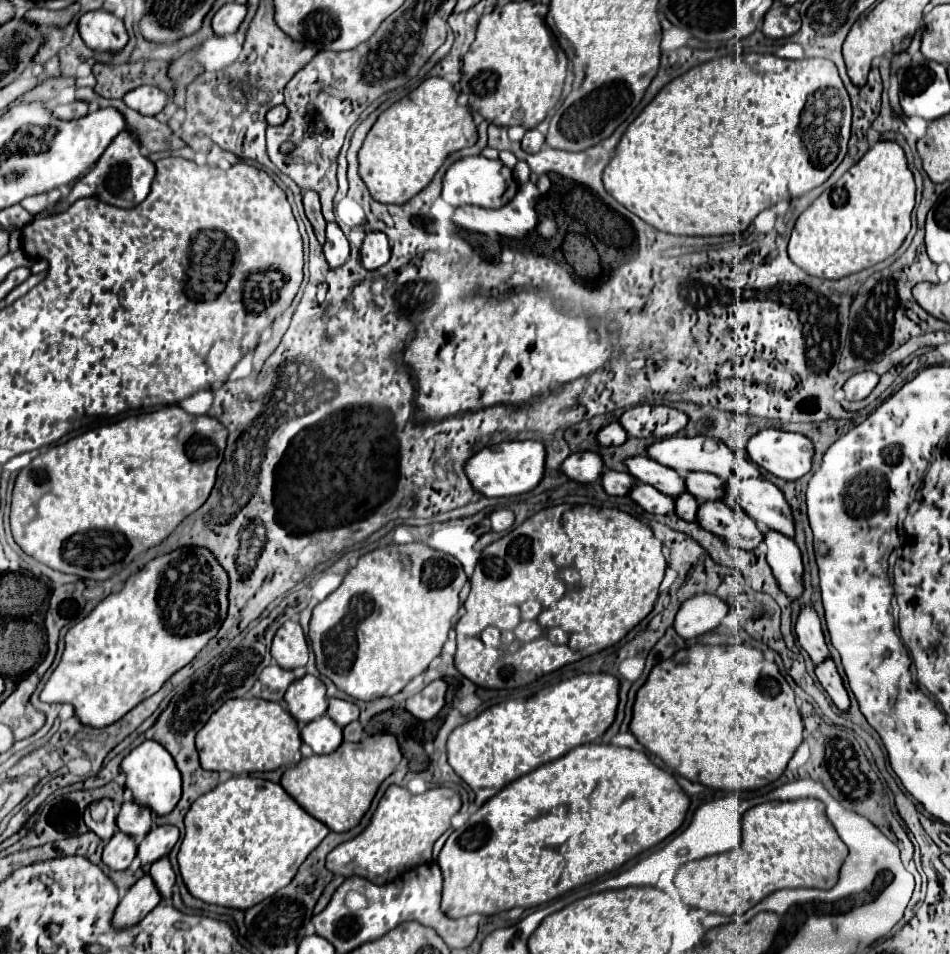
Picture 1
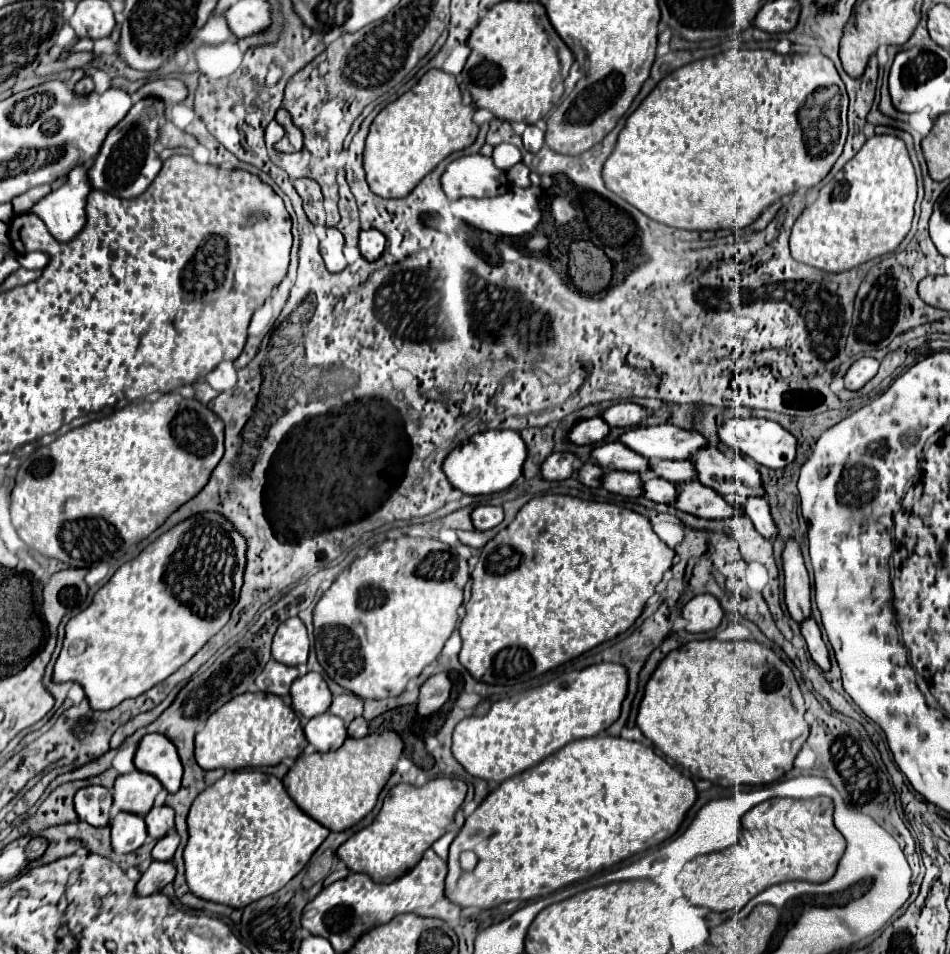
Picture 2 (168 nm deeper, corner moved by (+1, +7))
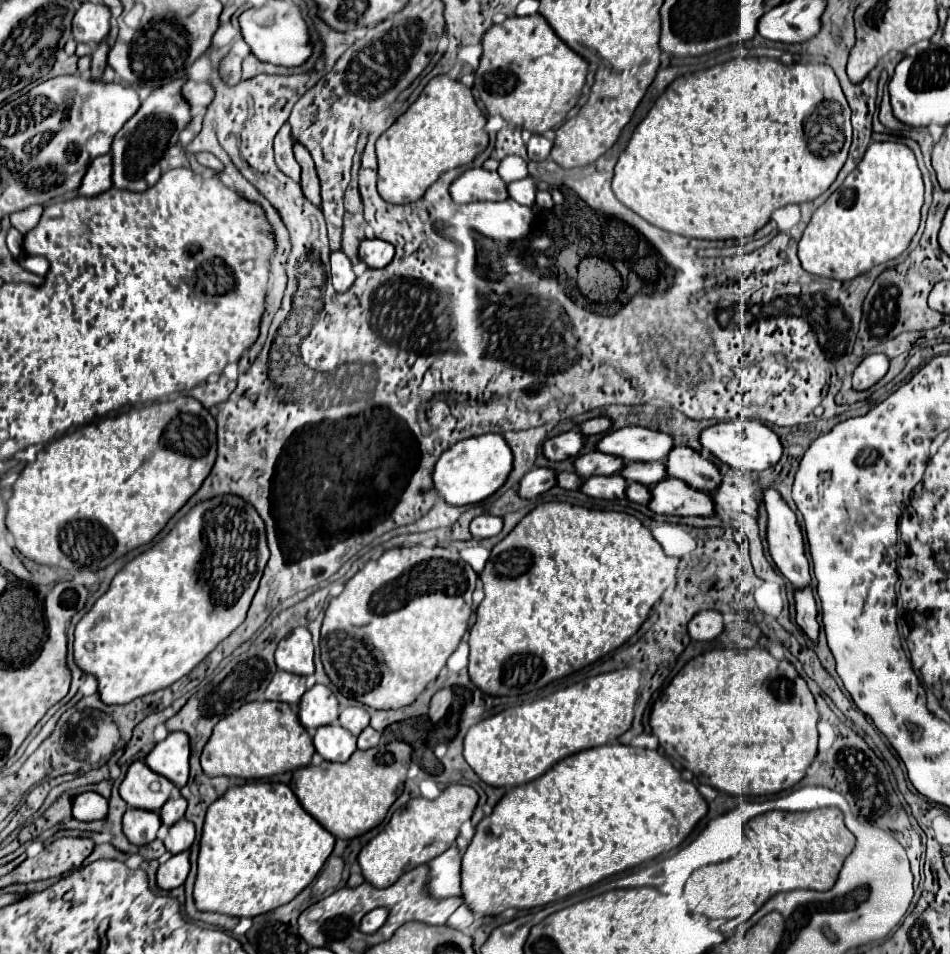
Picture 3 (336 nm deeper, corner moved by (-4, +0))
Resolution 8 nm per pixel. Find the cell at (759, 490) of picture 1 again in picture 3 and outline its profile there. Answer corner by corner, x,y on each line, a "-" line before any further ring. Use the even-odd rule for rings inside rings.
687,446
673,448
665,466
673,478
679,478
691,488
707,494
711,494
723,482
723,474
715,466
715,462
703,458
697,450
691,450

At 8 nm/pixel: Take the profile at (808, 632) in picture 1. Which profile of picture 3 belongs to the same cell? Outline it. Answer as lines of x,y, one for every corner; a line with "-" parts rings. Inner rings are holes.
765,490
763,492
763,502
767,506
767,514
769,514
769,530
767,530
767,542
769,542
769,552
771,558
777,566
777,570
791,580
795,590
803,590
807,586
811,586
811,576
809,576
809,562
805,556
805,542
803,542
803,534
801,528
797,524
795,514
789,510
789,506
785,504
785,500
779,496
779,492
775,490

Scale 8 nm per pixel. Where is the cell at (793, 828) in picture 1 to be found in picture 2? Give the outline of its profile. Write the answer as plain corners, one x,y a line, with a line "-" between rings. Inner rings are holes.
828,797
814,799
770,799
744,815
738,823
738,843
716,855
702,855
686,863
678,875
684,897
712,911
738,911
752,897
780,881
802,879
810,883
828,881
846,849
844,835
832,821
834,805

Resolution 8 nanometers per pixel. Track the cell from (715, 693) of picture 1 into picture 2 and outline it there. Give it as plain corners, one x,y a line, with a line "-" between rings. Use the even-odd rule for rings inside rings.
704,639
668,653
652,673
638,709
640,731
668,757
692,775
722,787
768,785
782,779
806,743
810,731
804,721
804,697
792,669
758,641

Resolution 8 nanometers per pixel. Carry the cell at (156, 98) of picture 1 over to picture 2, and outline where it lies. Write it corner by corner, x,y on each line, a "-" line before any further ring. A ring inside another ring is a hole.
164,77
164,79
156,79
140,87
134,93
134,99
142,99
144,95
160,95
160,99
164,99
166,103
180,103
188,97
188,87
180,79

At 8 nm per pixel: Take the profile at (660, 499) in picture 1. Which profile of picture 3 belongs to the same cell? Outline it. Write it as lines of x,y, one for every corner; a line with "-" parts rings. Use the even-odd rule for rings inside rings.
621,474
591,476
583,482
581,492
591,498
601,498
601,500
621,500
625,498
625,486
627,486
627,480
621,478

